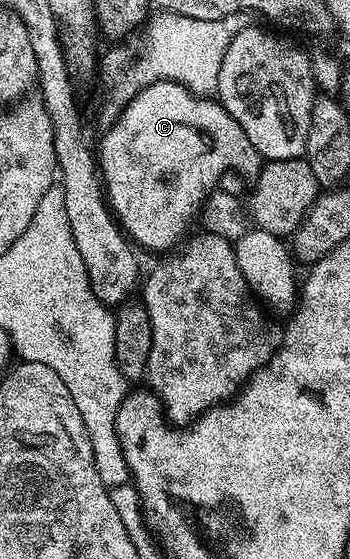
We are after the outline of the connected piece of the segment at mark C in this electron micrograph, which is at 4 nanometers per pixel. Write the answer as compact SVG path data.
M151 82L149 86L132 95L132 99L121 109L114 125L107 127L105 134L108 135L101 140L100 150L98 146L98 168L102 173L102 186L113 215L118 219L125 235L137 247L171 251L171 246L176 241L179 243L189 233L188 225L195 220L200 205L203 202L205 205L209 195L219 187L220 177L227 170L236 169L245 178L255 177L260 172L264 159L244 130L237 127L234 132L235 162L228 151L228 134L218 127L220 125L232 128L236 126L236 122L219 101L208 96L191 94L185 86L180 86L177 82Z

